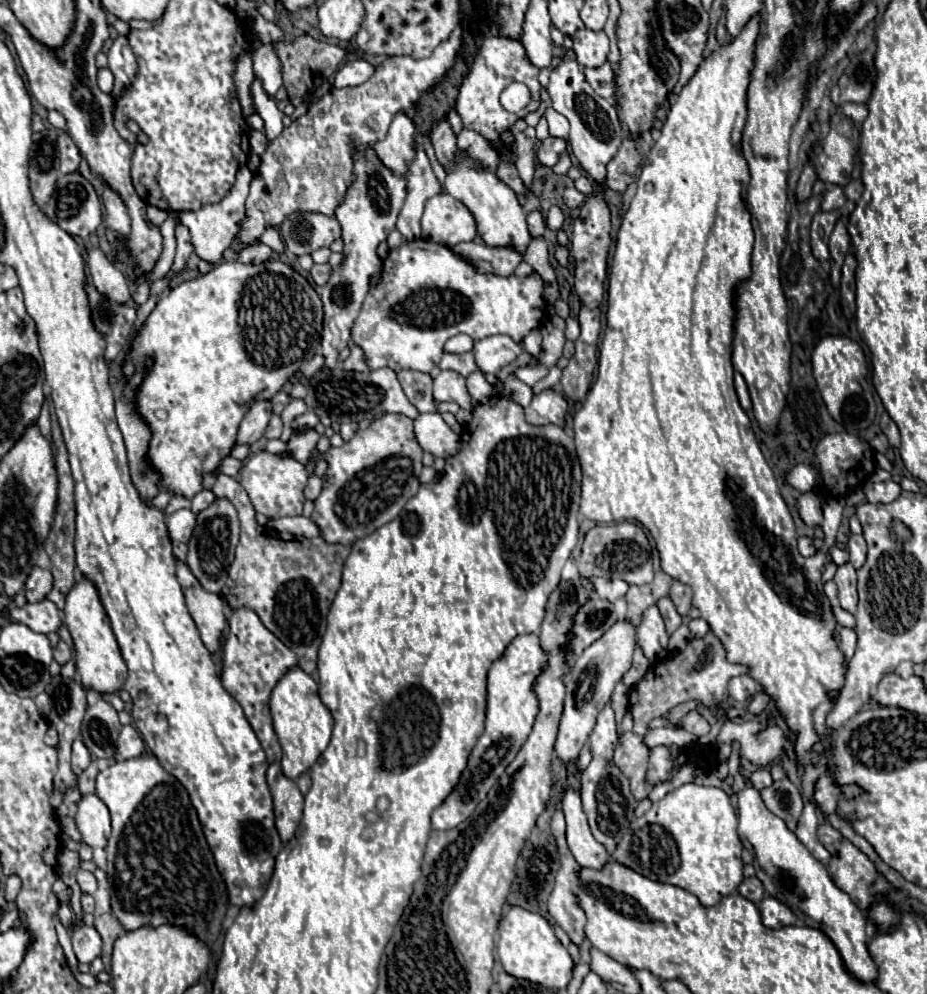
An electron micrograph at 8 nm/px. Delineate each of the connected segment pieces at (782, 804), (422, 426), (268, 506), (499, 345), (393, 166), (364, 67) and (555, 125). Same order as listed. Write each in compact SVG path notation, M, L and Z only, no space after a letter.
M783 777L781 781L773 781L771 787L761 789L761 797L767 809L783 819L791 831L795 831L799 815L803 811L803 797L797 785L791 783L789 777Z
M421 413L415 419L415 435L423 451L431 453L433 457L453 457L459 453L461 441L455 435L439 413Z
M261 451L257 455L253 455L243 469L239 471L239 483L245 487L245 491L249 493L249 499L253 503L253 507L263 513L269 519L277 519L277 517L293 517L293 515L301 515L303 511L303 503L305 503L305 495L303 489L307 485L307 469L305 465L301 465L297 459L293 459L289 453L283 455L271 455L267 451Z
M493 335L481 341L475 341L475 361L483 373L497 375L501 367L513 363L521 355L519 343L515 343L507 335Z
M395 115L387 137L375 145L375 153L391 173L407 175L409 163L415 157L415 127L407 115Z
M355 59L345 63L337 73L335 73L335 81L333 87L343 89L343 87L355 87L365 83L371 75L373 75L375 67L371 63L367 63L365 59Z
M547 107L545 117L549 123L549 135L551 137L561 137L561 139L569 137L569 121L561 113L557 113L553 107Z

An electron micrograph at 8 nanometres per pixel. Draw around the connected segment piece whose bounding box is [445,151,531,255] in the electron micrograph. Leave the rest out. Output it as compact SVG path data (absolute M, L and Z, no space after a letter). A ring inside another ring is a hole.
M457 151L457 165L451 173L447 173L445 191L451 197L455 197L457 201L461 201L473 213L473 217L477 221L477 233L485 241L485 245L513 247L517 253L525 255L525 249L531 241L529 231L527 231L527 223L525 223L527 213L519 205L515 191L511 191L505 183L501 183L495 177L495 173L485 171L485 169L477 169L475 161L471 161L471 157Z

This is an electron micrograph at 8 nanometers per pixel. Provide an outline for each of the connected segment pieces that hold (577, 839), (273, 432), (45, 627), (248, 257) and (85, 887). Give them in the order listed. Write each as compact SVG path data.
M569 787L563 793L561 807L563 807L565 823L567 823L567 831L565 831L567 833L567 845L575 857L575 861L581 867L601 869L607 863L609 853L591 835L591 829L587 825L587 815L581 807L581 791Z
M273 414L271 421L269 421L269 427L265 431L265 437L267 439L279 439L281 437L281 430L283 429L283 422L279 415Z
M47 599L39 603L27 603L23 607L13 607L9 615L13 621L25 623L35 633L53 633L63 625L59 609Z
M257 241L255 245L247 245L247 247L243 247L243 249L239 251L237 261L259 265L259 263L265 263L267 259L271 259L271 255L273 255L271 247L267 247L267 245L263 245L261 241Z
M83 869L77 873L77 883L79 883L83 893L95 893L95 889L97 889L95 875L89 873L89 871L83 871Z

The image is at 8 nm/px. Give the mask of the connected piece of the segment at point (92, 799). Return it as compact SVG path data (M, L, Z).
M97 795L81 797L75 821L83 843L87 843L91 849L105 849L111 835L111 819L109 809L103 805L103 801L99 801Z

